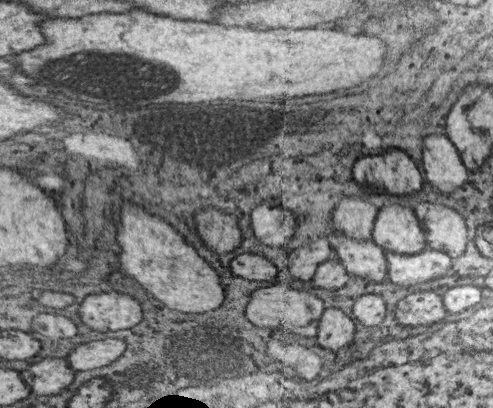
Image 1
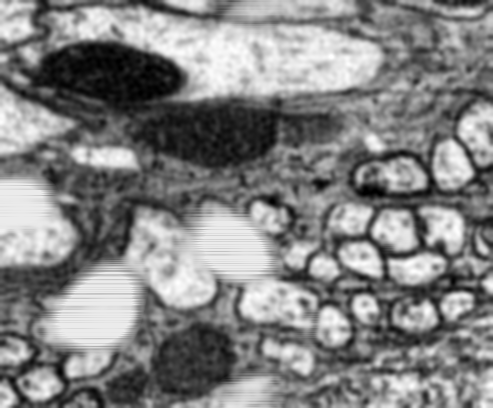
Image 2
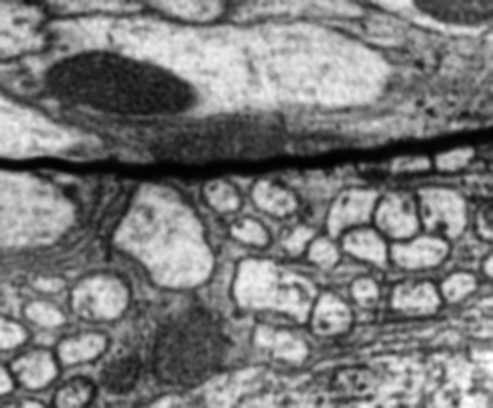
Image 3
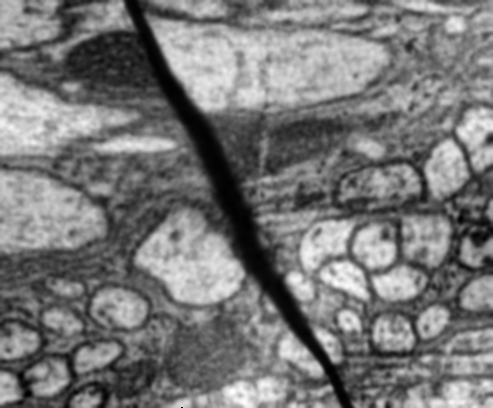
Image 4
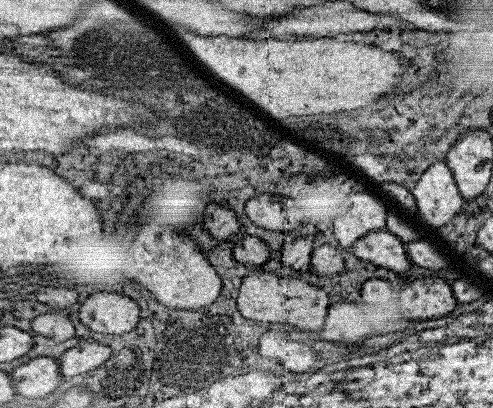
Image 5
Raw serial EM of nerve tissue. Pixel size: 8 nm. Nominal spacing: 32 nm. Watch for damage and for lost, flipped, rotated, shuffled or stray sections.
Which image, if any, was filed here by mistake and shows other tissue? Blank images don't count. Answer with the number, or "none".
none

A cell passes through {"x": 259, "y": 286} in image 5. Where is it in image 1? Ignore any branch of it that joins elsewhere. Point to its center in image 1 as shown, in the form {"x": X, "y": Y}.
{"x": 277, "y": 307}

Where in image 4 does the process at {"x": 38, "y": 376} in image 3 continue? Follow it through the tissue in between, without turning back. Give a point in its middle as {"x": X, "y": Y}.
{"x": 48, "y": 379}

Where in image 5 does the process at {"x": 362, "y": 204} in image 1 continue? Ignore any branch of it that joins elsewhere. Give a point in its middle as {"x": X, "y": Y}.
{"x": 360, "y": 213}

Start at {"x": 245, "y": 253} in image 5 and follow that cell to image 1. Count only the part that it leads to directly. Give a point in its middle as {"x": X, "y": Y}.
{"x": 251, "y": 267}

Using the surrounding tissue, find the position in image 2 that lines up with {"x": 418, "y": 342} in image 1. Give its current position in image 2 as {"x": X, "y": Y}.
{"x": 416, "y": 350}

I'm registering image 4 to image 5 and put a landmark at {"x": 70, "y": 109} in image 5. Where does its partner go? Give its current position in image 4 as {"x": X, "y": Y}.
{"x": 72, "y": 120}

